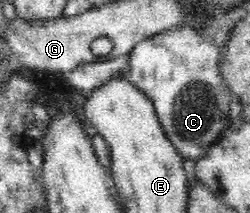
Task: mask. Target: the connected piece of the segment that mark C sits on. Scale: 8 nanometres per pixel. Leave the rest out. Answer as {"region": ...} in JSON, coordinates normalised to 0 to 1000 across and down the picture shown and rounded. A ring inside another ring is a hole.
{"region":[[[712,117],[568,188],[528,230],[516,272],[520,310],[508,366],[612,479],[640,587],[684,676],[704,690],[736,746],[784,756],[800,732],[816,732],[832,685],[864,671],[876,629],[928,573],[904,549],[928,451],[920,451],[896,371],[880,362],[884,249],[876,221],[824,197],[804,146],[760,131],[760,122]]]}

